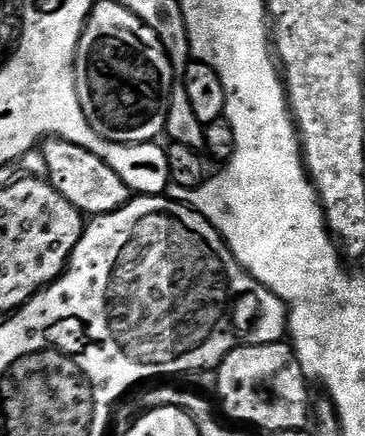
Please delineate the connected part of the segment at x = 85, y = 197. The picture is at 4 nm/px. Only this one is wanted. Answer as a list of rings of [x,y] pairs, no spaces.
[[[53,137],[43,139],[40,150],[46,166],[45,178],[54,186],[56,193],[64,197],[64,201],[72,201],[72,205],[76,205],[76,209],[81,211],[83,216],[112,213],[132,198],[128,185],[124,185],[124,181],[116,177],[116,173],[108,169],[108,165],[104,165],[100,157],[96,157],[96,153],[88,153],[88,149],[72,145],[72,141]]]

